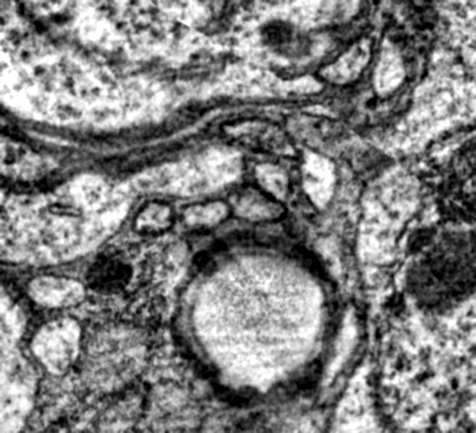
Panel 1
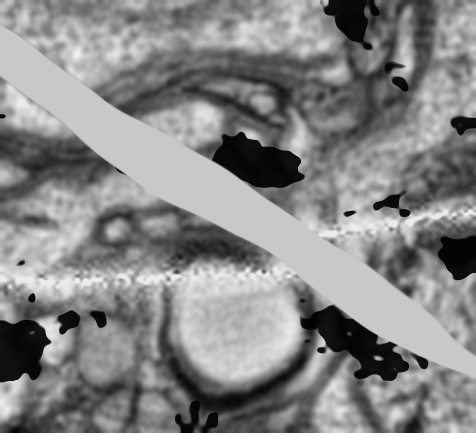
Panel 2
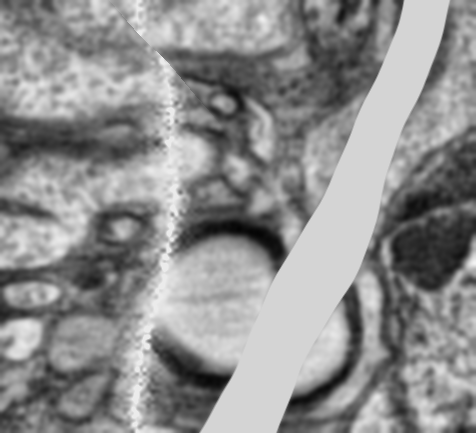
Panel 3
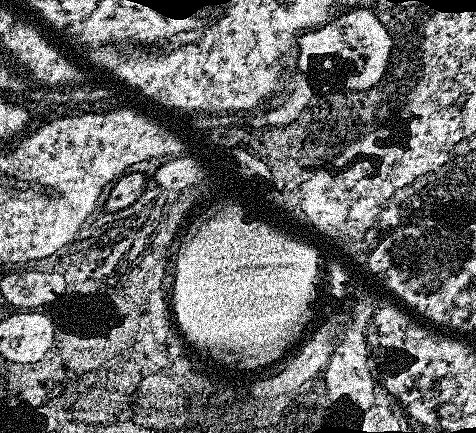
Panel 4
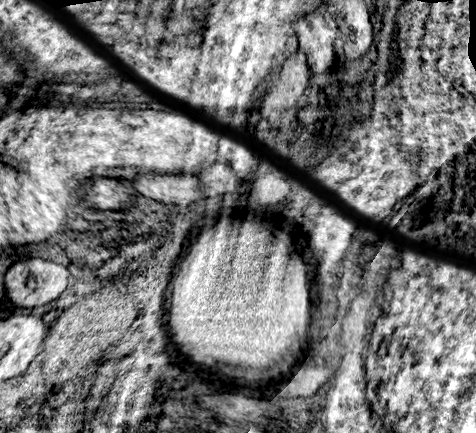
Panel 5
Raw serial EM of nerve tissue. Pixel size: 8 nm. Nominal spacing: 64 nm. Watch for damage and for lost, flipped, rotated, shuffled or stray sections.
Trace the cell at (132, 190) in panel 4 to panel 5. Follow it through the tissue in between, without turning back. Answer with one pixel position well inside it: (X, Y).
(110, 193)

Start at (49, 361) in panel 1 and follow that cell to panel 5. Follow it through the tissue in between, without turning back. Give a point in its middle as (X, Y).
(9, 347)

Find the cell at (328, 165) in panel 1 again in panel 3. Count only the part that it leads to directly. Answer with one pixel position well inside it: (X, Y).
(266, 148)

